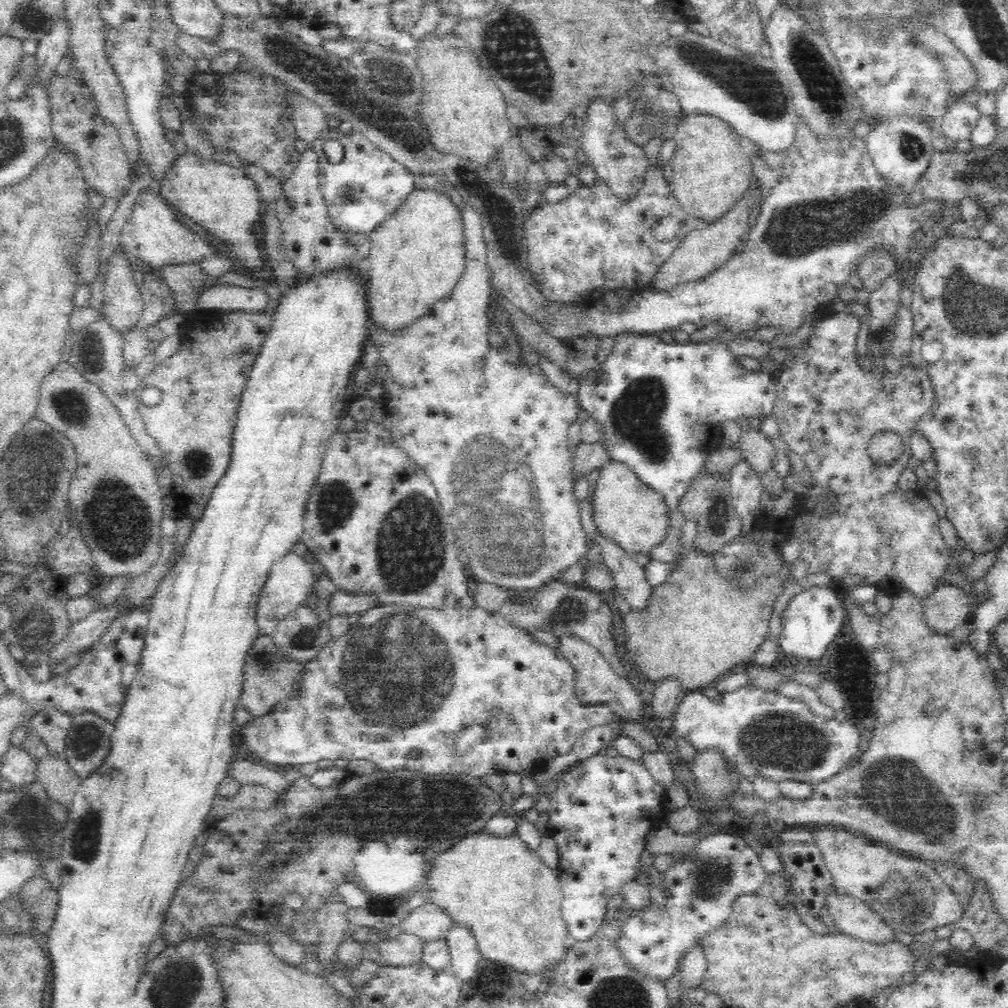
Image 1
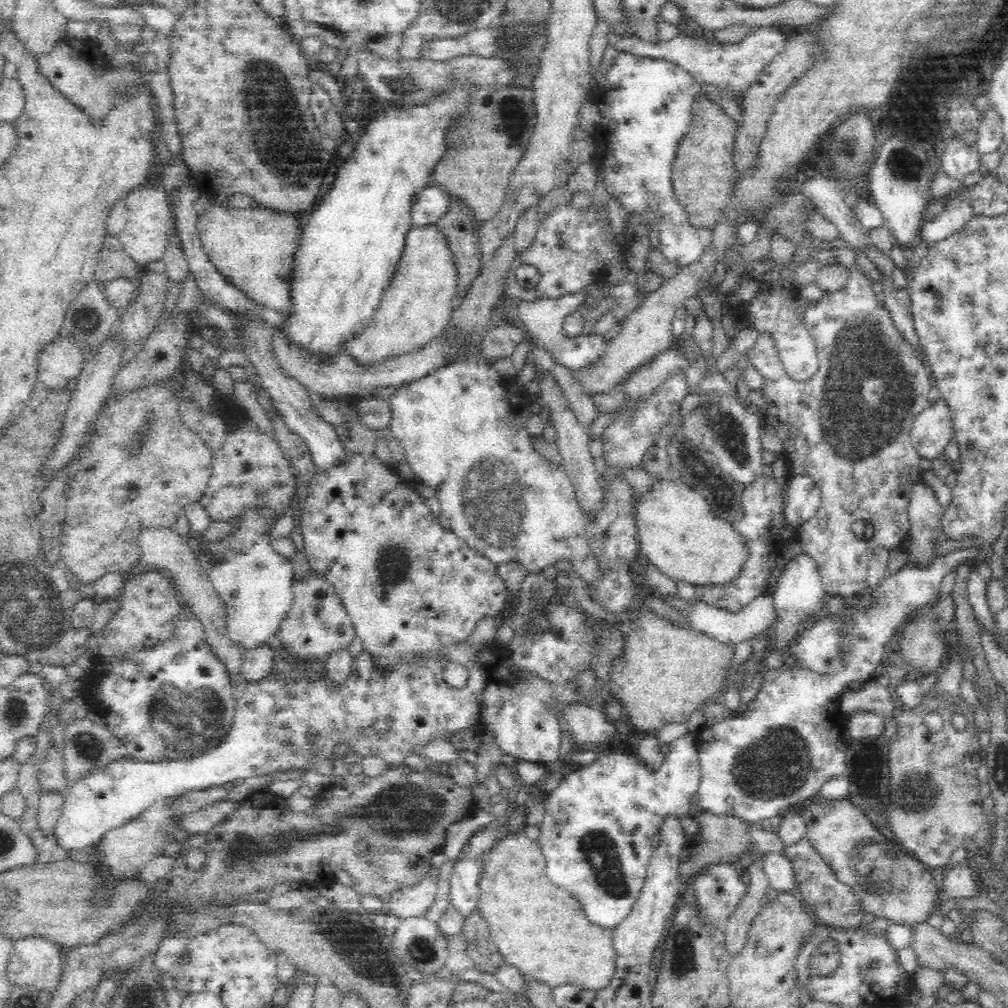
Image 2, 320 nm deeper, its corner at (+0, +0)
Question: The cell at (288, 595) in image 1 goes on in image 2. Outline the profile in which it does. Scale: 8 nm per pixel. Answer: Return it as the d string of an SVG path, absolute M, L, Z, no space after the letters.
M260 542L260 544L252 546L246 554L228 560L228 564L218 566L216 570L211 570L213 564L208 559L206 552L198 556L198 560L199 564L206 569L209 580L212 581L212 585L218 592L228 611L229 623L227 629L230 631L231 636L239 640L249 649L268 640L275 633L278 634L282 621L291 609L294 598L293 584L297 580L296 573L299 568L292 559L292 554L282 554L281 552L275 551L270 544Z

